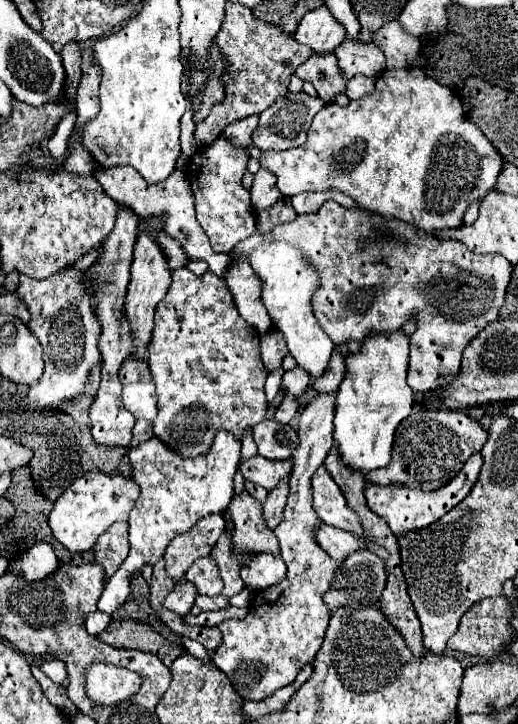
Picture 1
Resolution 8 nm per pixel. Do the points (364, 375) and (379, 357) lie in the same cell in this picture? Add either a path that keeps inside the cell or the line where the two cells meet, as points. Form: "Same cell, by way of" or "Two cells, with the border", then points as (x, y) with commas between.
Same cell, by way of (368, 364)

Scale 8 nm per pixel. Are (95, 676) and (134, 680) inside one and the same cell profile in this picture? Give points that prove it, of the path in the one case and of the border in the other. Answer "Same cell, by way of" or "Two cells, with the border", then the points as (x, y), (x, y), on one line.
Same cell, by way of (113, 672)

